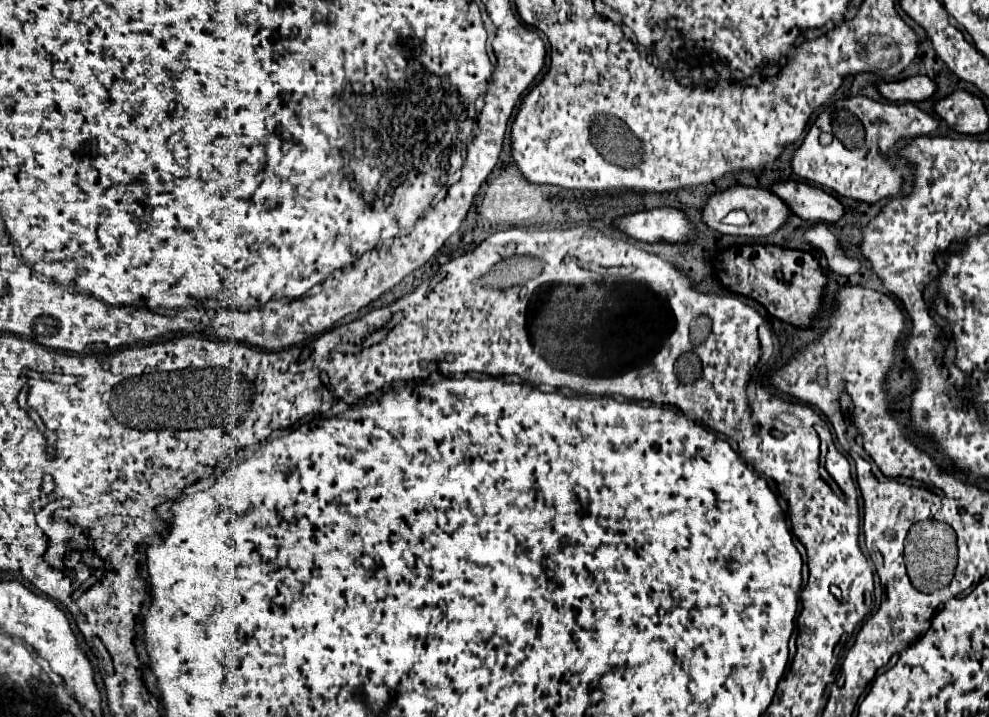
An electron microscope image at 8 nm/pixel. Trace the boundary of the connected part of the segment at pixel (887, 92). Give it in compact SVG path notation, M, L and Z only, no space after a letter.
M916 75L916 77L906 77L902 81L878 81L876 89L882 97L890 101L924 101L928 99L934 91L936 85L926 77L926 75Z

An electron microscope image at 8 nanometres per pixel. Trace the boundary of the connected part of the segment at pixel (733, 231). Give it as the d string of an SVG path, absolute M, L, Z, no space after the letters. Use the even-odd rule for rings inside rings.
M732 185L726 191L710 195L704 201L704 207L702 207L702 221L708 225L708 229L718 231L718 233L728 233L728 235L744 235L744 237L766 237L766 235L770 235L786 223L788 215L790 215L790 209L784 205L784 201L778 195L774 195L768 189L746 187L746 185ZM734 209L742 209L748 215L750 223L740 225L740 227L738 225L724 225L722 219Z

